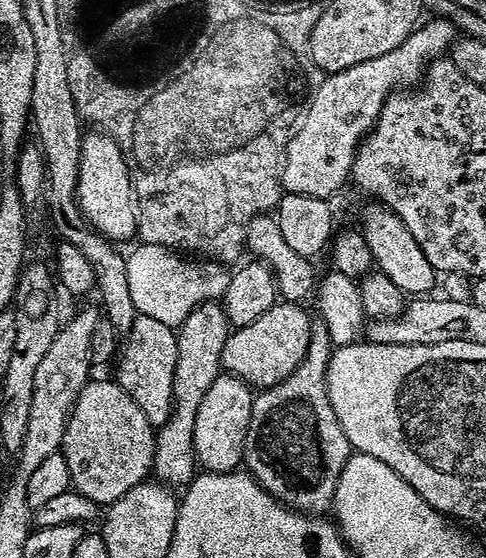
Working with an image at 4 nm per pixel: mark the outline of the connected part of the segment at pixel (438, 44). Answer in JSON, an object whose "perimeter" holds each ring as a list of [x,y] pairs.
{"perimeter":[[[429,17],[394,52],[374,60],[362,60],[354,68],[329,74],[308,99],[306,113],[288,140],[280,168],[280,184],[287,193],[332,200],[350,182],[356,152],[364,135],[378,120],[382,104],[397,88],[417,83],[426,69],[426,60],[435,60],[458,38],[458,30],[447,19]]]}

